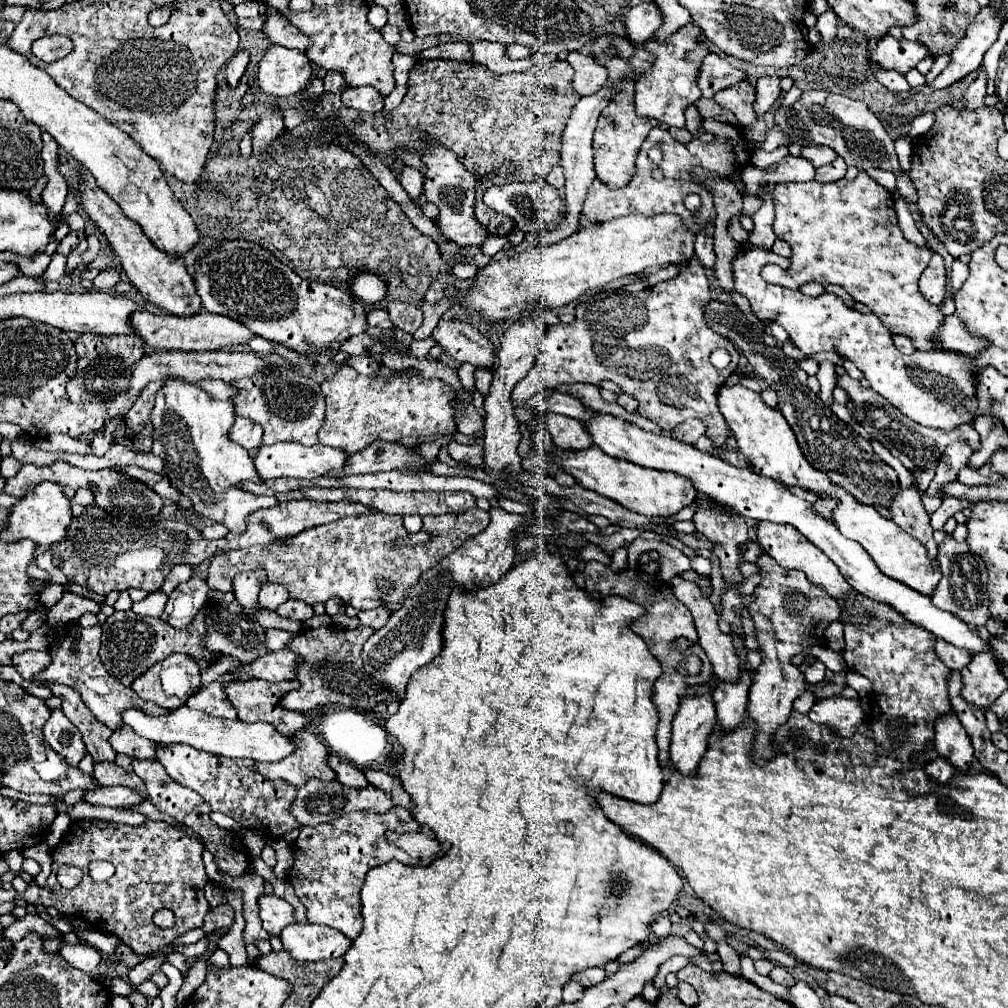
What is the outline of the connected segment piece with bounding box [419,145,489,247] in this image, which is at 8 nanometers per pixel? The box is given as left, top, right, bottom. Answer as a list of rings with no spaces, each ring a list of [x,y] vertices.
[[[429,145],[419,153],[421,161],[425,163],[425,185],[423,193],[429,203],[435,203],[439,207],[437,215],[437,227],[445,237],[451,241],[457,241],[461,247],[471,247],[471,245],[481,245],[487,239],[487,229],[475,219],[473,207],[475,207],[475,187],[477,187],[477,177],[463,167],[461,161],[457,161],[457,155],[453,155],[449,149],[443,145]]]

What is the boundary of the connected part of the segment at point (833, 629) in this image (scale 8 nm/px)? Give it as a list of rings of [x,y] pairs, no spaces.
[[[833,621],[829,625],[829,629],[825,631],[825,639],[827,639],[827,645],[831,649],[837,649],[837,651],[843,651],[843,627],[839,625],[839,621]]]

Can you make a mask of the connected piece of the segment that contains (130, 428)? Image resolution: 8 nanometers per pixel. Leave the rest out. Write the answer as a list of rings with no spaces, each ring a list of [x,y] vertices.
[[[163,381],[149,383],[141,393],[135,405],[121,417],[113,431],[113,441],[125,445],[135,453],[151,453],[153,441],[153,423],[151,409],[155,403],[157,391],[163,387]]]

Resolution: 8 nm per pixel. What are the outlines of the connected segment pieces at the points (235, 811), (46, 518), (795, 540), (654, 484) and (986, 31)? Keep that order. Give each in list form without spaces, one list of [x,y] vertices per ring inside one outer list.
[[[159,745],[157,761],[161,761],[173,781],[197,791],[213,811],[229,815],[245,829],[253,829],[267,839],[279,839],[293,829],[301,829],[297,819],[291,815],[297,789],[287,781],[269,781],[261,777],[261,773],[255,769],[255,761],[217,757],[189,745]]]
[[[45,481],[45,483],[37,485],[33,493],[29,493],[25,499],[21,499],[17,505],[11,507],[11,517],[9,517],[5,531],[1,533],[1,539],[9,541],[9,543],[21,541],[21,539],[31,539],[37,545],[49,547],[53,543],[67,539],[67,529],[69,529],[71,521],[73,521],[71,503],[65,497],[61,485]]]
[[[761,521],[757,529],[757,537],[759,537],[759,545],[763,553],[771,555],[781,567],[803,571],[809,577],[809,581],[821,587],[831,599],[847,599],[853,593],[851,585],[841,577],[837,565],[833,565],[833,561],[829,561],[829,557],[825,557],[821,549],[809,545],[809,541],[805,541],[805,537],[801,537],[801,533],[793,529],[791,525],[777,525],[769,521]]]
[[[597,447],[585,451],[559,451],[559,463],[583,487],[597,491],[599,495],[605,495],[607,499],[613,499],[647,517],[671,517],[697,499],[697,491],[689,479],[675,473],[645,469],[629,461],[617,461],[617,457],[609,457]]]
[[[983,7],[981,13],[977,13],[973,23],[967,27],[965,37],[951,51],[949,65],[933,83],[929,83],[929,87],[945,89],[975,71],[981,65],[985,51],[995,43],[1001,27],[1003,19],[999,19],[991,7]]]

